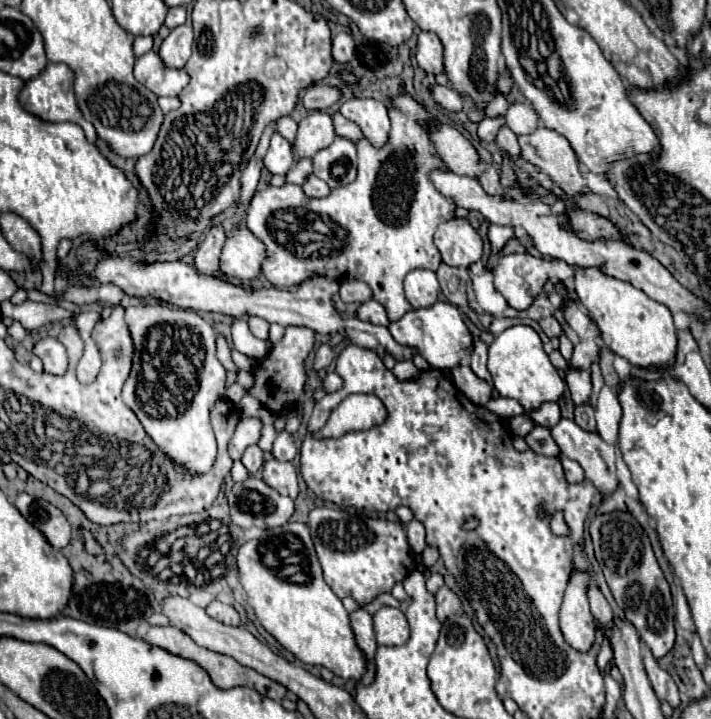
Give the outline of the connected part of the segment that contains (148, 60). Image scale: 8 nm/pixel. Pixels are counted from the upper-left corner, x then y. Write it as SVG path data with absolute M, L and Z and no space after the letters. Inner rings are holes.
M155 51L145 53L135 63L135 77L141 85L151 89L155 95L179 95L181 89L189 83L185 69L167 67Z

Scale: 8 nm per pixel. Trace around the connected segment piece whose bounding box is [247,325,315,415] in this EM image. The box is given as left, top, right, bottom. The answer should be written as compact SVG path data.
M289 325L285 329L285 335L279 343L273 345L273 349L259 359L259 367L253 371L255 383L249 387L249 395L253 395L263 407L267 407L271 413L285 413L289 405L299 405L301 395L305 393L307 383L307 371L305 371L305 359L313 351L315 343L315 331L309 327L297 327Z

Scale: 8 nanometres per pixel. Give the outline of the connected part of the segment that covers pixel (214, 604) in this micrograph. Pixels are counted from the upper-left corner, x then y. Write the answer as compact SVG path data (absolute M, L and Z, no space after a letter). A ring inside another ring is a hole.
M211 601L209 607L207 607L207 613L209 613L213 619L217 619L217 621L221 621L221 623L225 623L225 625L239 625L239 623L241 623L239 613L235 611L235 607L225 605L225 603L221 603L221 601Z

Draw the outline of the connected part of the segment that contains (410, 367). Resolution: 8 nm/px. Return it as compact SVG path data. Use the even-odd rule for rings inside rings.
M399 361L395 363L393 367L393 375L399 379L399 381L411 381L411 379L417 379L421 375L421 371L415 367L413 361Z

